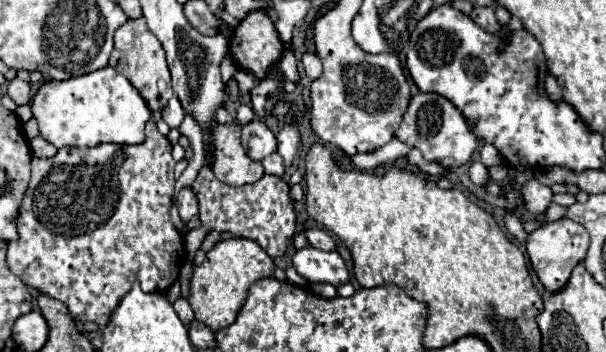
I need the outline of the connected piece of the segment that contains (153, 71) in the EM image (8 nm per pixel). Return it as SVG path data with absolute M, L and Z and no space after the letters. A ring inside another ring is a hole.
M144 17L138 19L128 19L116 33L114 33L114 57L112 65L116 71L120 71L132 87L142 95L150 111L160 111L164 109L166 101L172 97L172 87L170 87L170 71L166 65L166 53L154 33L146 27ZM118 43L120 43L120 53L118 53Z

